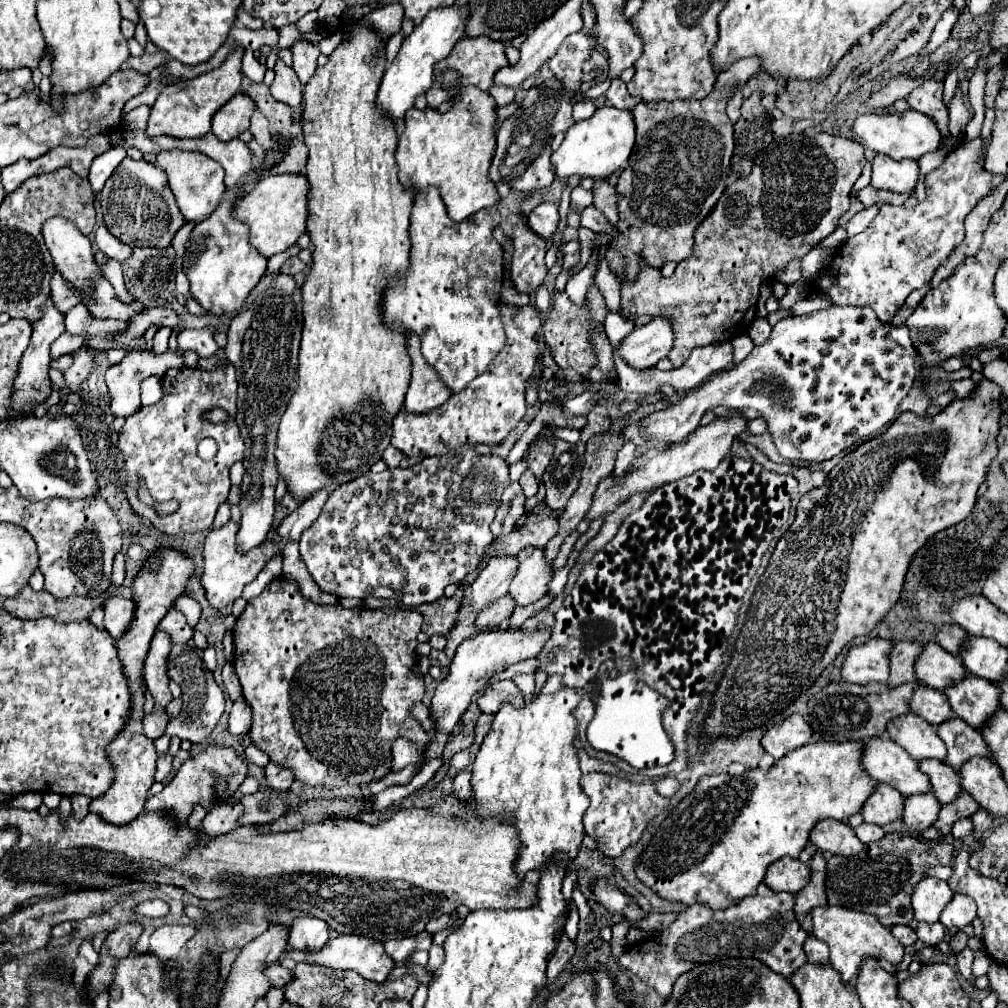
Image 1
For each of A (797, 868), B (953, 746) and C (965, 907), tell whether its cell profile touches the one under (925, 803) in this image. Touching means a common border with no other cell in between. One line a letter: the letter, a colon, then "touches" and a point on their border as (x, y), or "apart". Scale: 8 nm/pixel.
A: apart
B: apart
C: apart

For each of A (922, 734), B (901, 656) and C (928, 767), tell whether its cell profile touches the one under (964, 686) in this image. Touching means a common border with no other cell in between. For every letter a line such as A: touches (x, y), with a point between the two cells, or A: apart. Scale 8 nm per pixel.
A: apart
B: apart
C: apart

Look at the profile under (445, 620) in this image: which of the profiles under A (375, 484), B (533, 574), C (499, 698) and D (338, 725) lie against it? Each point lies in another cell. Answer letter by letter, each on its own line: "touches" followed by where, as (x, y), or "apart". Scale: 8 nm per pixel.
A: touches (428, 602)
B: apart
C: apart
D: touches (422, 617)

